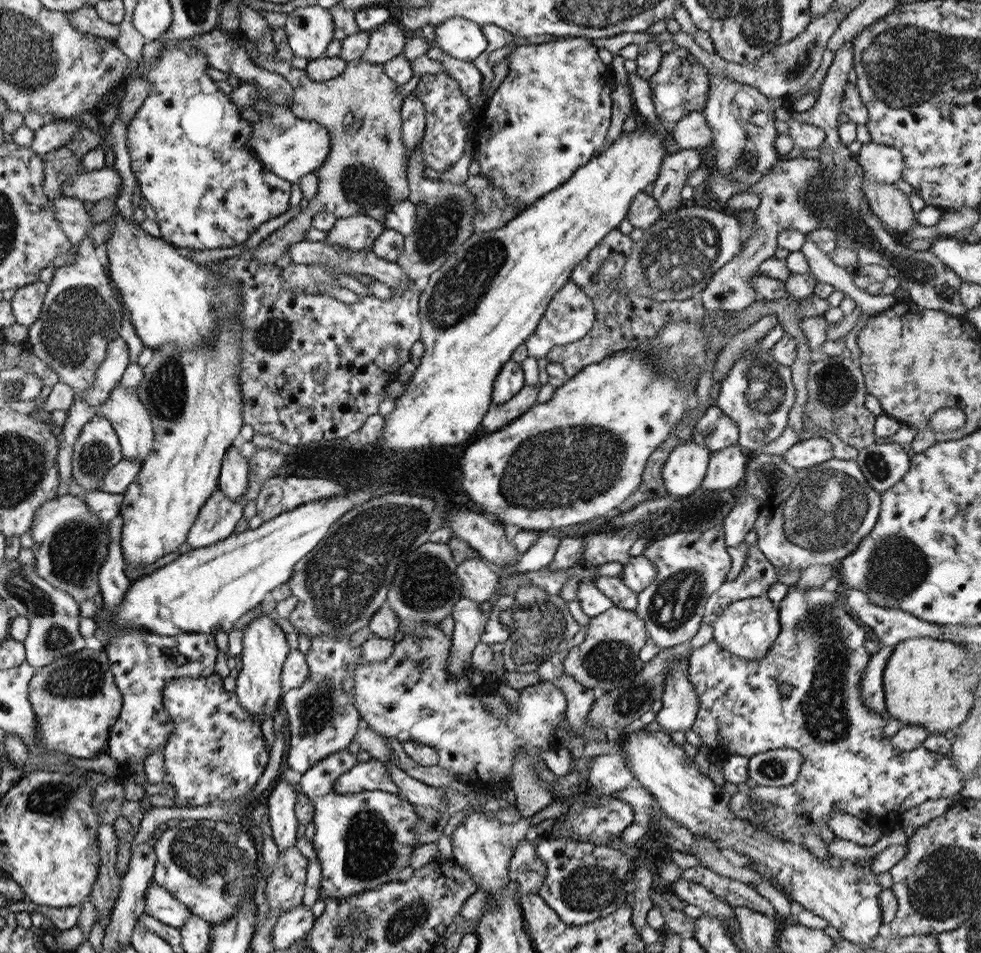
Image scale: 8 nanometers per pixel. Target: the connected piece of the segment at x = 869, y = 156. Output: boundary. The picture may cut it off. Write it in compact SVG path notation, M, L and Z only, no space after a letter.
M870 140L861 144L855 161L867 178L881 184L892 184L899 179L904 165L903 156L896 148L873 144Z

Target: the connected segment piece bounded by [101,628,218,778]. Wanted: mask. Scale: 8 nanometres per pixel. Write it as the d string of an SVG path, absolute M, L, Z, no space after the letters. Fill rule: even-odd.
M129 628L129 630L111 630L111 634L107 638L107 644L101 650L104 650L105 655L107 655L109 670L113 675L116 690L119 690L122 697L120 714L109 730L105 755L119 762L120 775L127 778L125 774L128 773L131 764L143 761L149 754L157 750L162 752L162 747L166 744L166 739L171 733L172 721L162 706L162 691L166 683L171 681L171 678L199 678L211 675L214 672L218 649L215 647L212 634L201 632L163 636L161 634L151 634L151 632L145 630ZM179 654L185 657L185 662L177 666L175 657Z

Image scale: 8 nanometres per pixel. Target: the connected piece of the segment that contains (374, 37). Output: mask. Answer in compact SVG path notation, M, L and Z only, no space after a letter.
M384 24L370 31L367 48L360 57L371 64L385 64L387 60L401 54L406 37L397 25Z

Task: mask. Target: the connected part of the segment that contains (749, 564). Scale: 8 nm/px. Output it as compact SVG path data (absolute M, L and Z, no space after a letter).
M747 546L743 549L744 564L735 579L723 581L705 601L702 620L710 626L727 605L746 598L765 596L769 586L777 582L775 566L758 547Z

